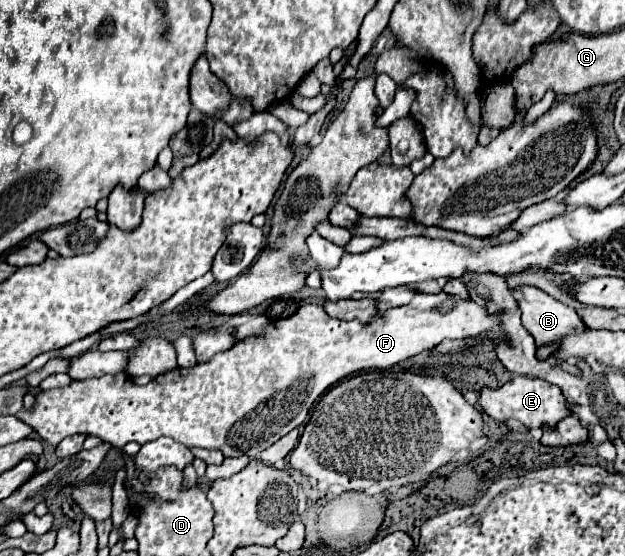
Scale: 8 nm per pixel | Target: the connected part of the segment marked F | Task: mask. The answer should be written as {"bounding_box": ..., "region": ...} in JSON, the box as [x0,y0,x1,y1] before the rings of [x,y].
{"bounding_box":[16,293,500,457],"region":[[[438,293],[438,295],[416,295],[408,305],[394,307],[388,311],[380,311],[374,319],[360,323],[358,319],[342,321],[330,317],[322,305],[302,305],[292,317],[272,321],[262,335],[252,335],[250,339],[242,339],[234,343],[232,349],[214,355],[214,359],[206,363],[198,363],[194,367],[182,369],[176,367],[152,379],[148,385],[136,385],[128,375],[104,375],[96,379],[74,381],[66,387],[56,387],[48,391],[40,391],[36,395],[34,407],[16,413],[20,421],[30,425],[34,433],[40,435],[42,441],[50,445],[58,445],[64,437],[82,433],[96,435],[102,441],[112,443],[122,449],[126,443],[136,441],[140,445],[156,441],[166,435],[186,447],[202,447],[202,449],[218,449],[224,457],[248,455],[256,457],[260,451],[276,443],[280,437],[302,425],[308,417],[308,411],[318,397],[328,391],[328,387],[336,385],[348,375],[368,371],[368,369],[388,369],[396,363],[402,363],[422,351],[430,351],[438,347],[446,339],[466,339],[476,337],[484,331],[498,327],[500,315],[488,315],[486,305],[478,305],[472,299],[462,301],[454,295]]]}

